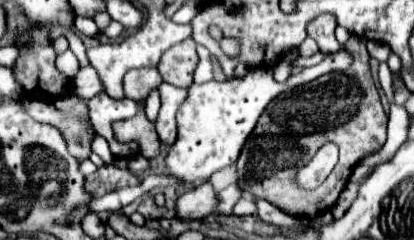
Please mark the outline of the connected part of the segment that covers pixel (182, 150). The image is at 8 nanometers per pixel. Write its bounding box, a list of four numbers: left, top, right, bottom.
[165,68,281,186]

